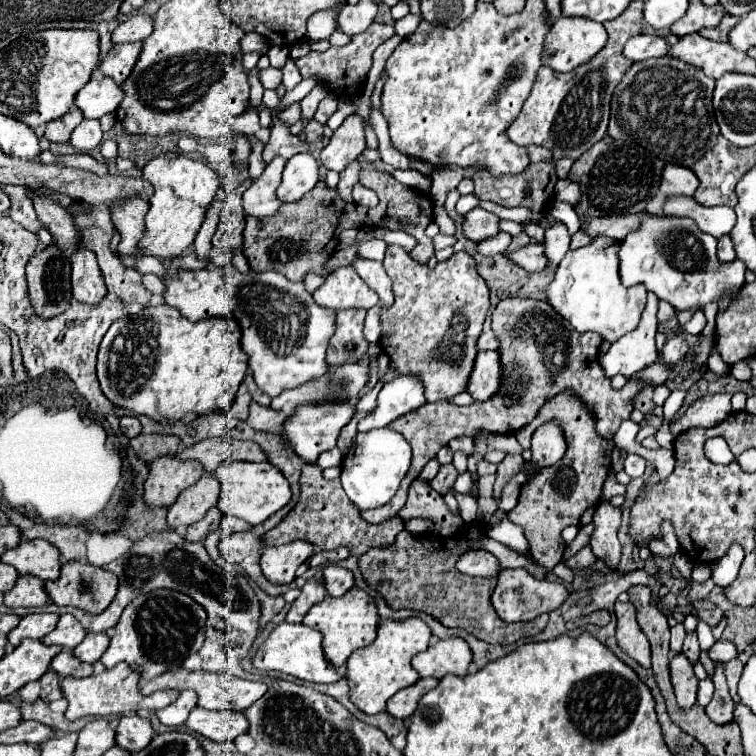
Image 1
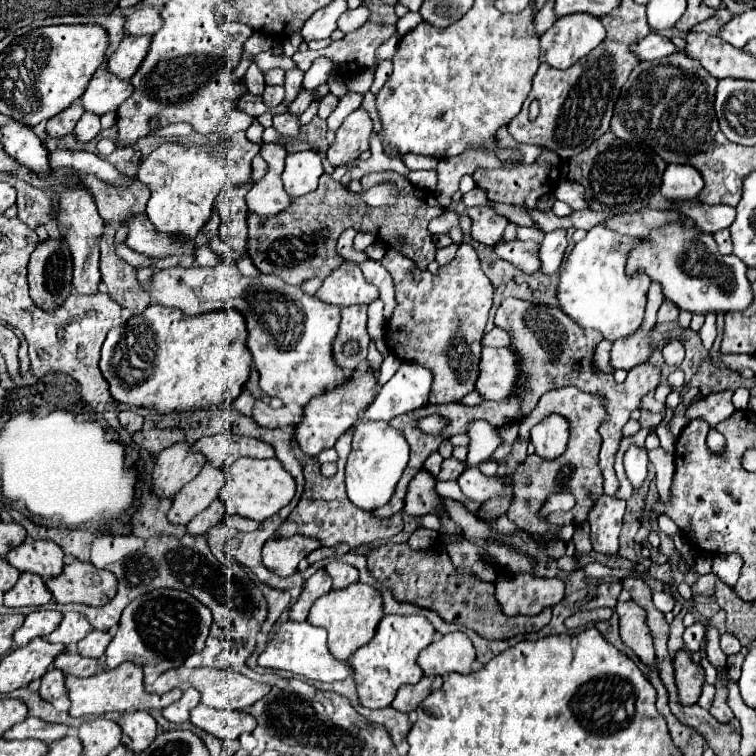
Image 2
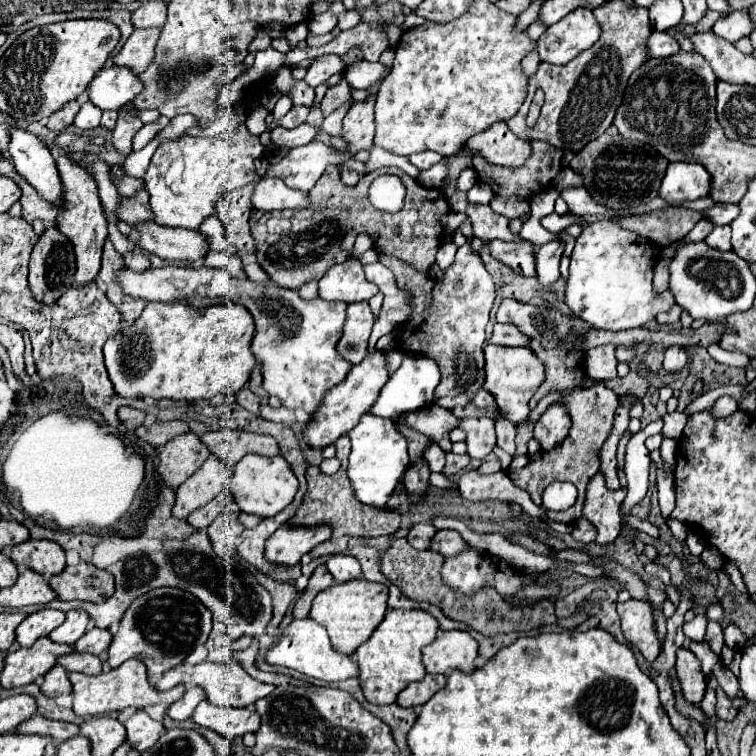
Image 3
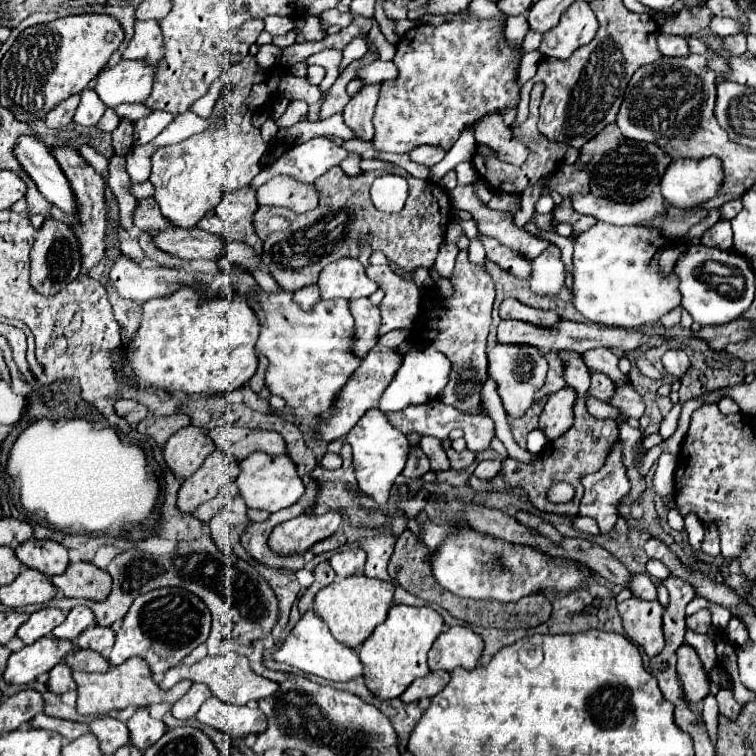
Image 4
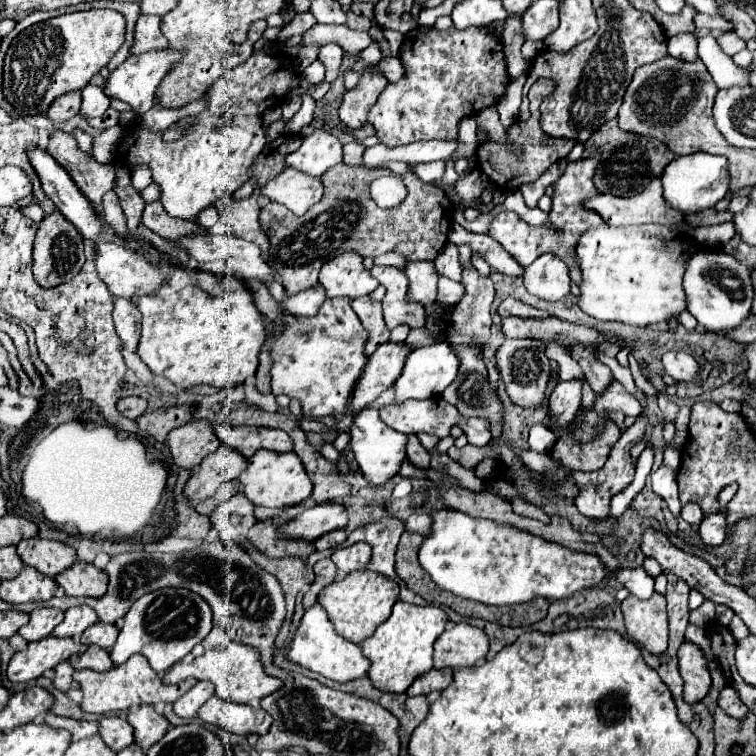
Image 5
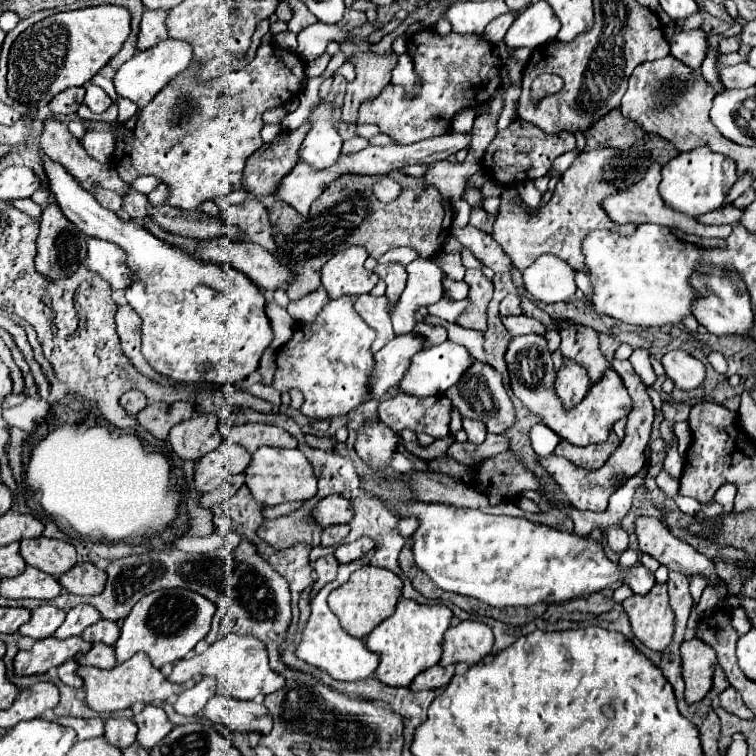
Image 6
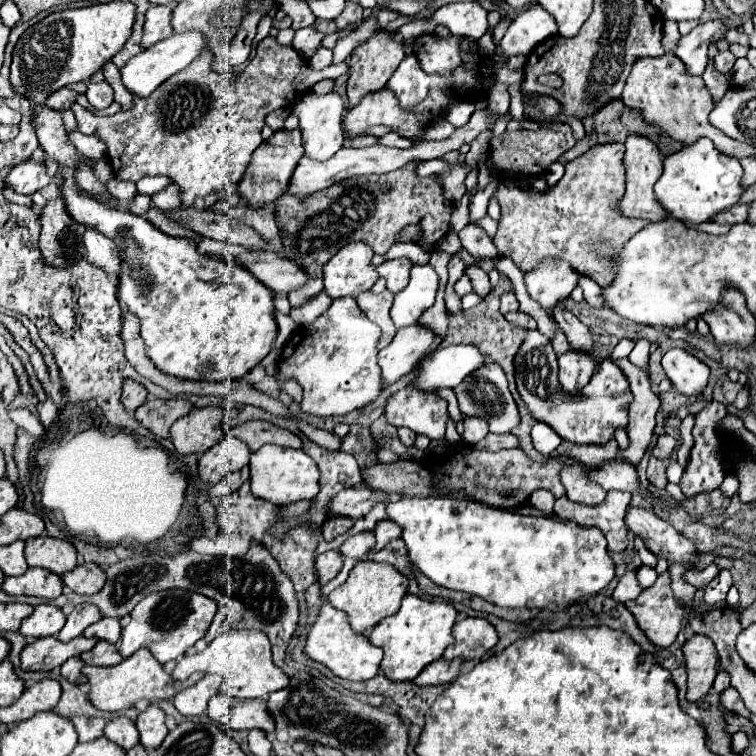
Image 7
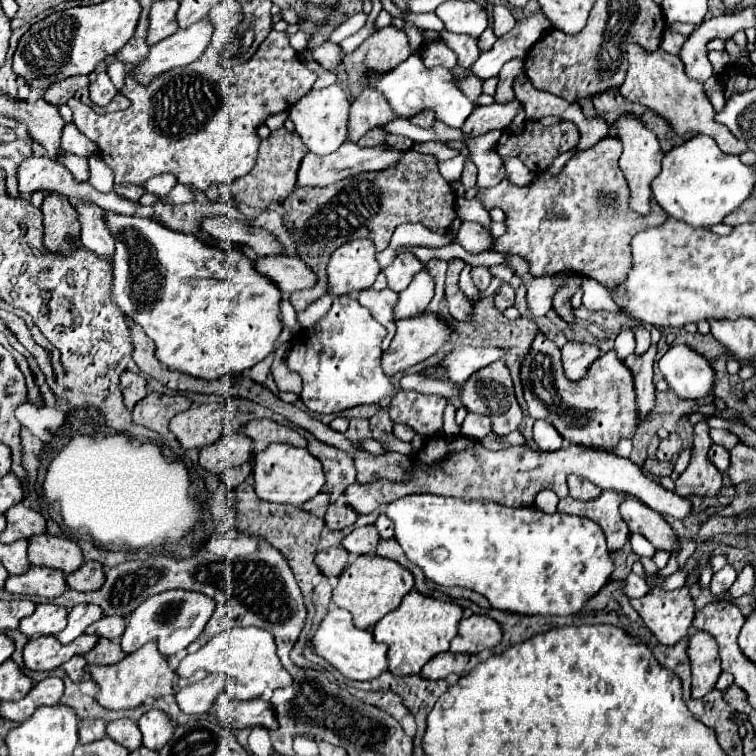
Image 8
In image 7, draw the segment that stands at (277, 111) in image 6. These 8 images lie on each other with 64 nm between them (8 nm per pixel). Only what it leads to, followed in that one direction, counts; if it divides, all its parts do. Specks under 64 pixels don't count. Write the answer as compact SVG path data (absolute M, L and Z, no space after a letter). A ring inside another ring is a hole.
M283 108L268 114L265 119L266 125L270 126L274 130L282 129L284 127L286 118L291 113L291 111L288 109L289 108Z

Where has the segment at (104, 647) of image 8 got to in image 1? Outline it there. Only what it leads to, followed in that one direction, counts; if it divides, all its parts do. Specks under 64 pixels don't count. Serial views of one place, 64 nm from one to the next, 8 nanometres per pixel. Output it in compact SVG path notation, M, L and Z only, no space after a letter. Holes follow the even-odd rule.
M68 650L56 654L52 658L50 668L54 672L58 672L62 678L66 678L66 676L78 676L78 678L82 678L82 676L90 676L92 674L92 664L78 660L74 654L68 654Z

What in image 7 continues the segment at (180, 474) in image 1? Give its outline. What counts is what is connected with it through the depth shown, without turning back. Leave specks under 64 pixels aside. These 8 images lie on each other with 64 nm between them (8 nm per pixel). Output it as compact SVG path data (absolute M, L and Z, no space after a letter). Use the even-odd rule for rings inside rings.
M204 406L204 408L192 408L190 414L184 418L178 418L172 424L170 436L180 454L202 454L204 450L212 448L222 436L222 420L224 410L220 406Z

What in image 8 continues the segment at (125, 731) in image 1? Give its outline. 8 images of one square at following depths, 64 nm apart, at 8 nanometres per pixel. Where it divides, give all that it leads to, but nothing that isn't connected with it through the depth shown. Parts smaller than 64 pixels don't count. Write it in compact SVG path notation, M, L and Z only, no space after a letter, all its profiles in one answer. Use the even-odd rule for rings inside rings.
M150 710L138 720L140 732L142 732L142 744L150 750L160 750L174 734L174 724L170 722L170 716L162 710Z

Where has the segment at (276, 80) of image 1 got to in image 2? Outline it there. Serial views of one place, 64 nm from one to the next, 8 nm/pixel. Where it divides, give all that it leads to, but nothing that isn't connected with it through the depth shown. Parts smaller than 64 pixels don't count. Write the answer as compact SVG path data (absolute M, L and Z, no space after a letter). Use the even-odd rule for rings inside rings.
M281 68L270 69L269 71L264 73L264 79L267 85L283 86L285 79L285 71Z

